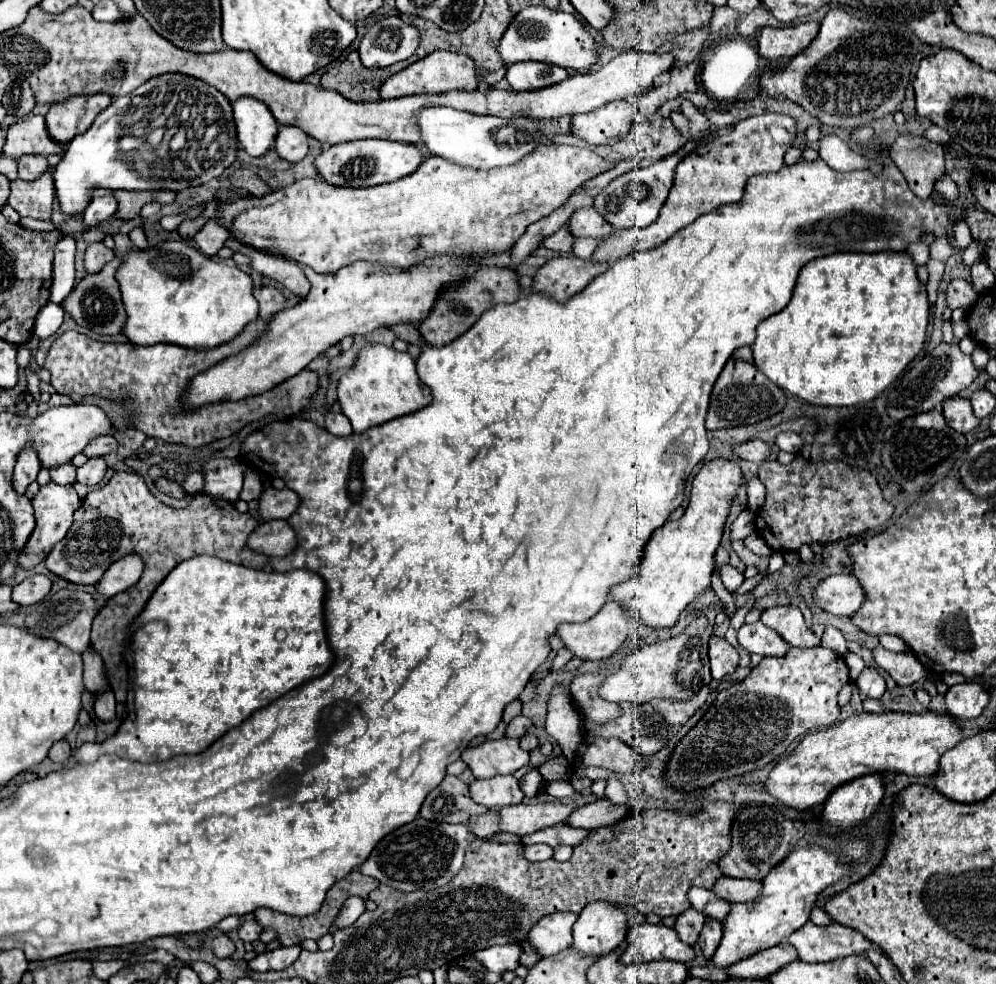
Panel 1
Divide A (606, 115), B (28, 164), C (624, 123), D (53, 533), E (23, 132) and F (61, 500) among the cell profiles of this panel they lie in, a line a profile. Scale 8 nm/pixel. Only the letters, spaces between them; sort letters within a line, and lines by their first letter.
A C
B
D F
E

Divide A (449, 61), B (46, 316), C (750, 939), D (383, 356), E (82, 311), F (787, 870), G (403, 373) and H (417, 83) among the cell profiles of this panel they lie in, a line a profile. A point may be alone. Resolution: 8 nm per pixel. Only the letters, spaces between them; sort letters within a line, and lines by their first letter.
A H
B
C F
D G
E

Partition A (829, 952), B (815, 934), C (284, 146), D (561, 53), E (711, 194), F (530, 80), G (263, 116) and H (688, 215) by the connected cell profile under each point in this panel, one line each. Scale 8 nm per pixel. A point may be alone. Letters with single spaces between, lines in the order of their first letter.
A B
C
D
E H
F
G

